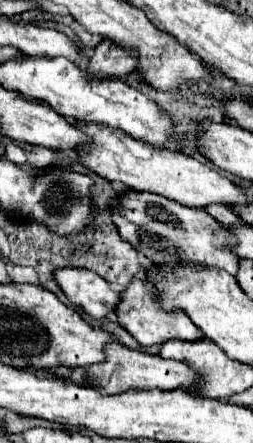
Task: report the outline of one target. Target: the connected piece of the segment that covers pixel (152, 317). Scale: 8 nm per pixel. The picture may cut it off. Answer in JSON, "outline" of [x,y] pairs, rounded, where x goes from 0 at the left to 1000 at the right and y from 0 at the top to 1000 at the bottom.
{"outline":[[[534,628],[502,646],[502,655],[478,664],[478,686],[462,691],[462,713],[470,713],[470,731],[557,781],[644,777],[652,767],[676,767],[676,763],[747,767],[747,772],[779,772],[779,767],[810,763],[810,754],[779,736],[763,736],[755,718],[739,718],[739,709],[723,709],[723,700],[668,700],[668,704],[644,700],[628,668],[605,659],[605,646],[581,632],[557,632],[557,628]]]}

